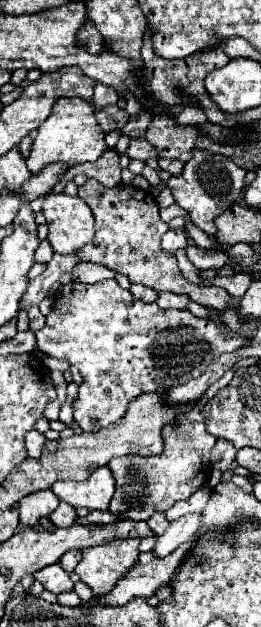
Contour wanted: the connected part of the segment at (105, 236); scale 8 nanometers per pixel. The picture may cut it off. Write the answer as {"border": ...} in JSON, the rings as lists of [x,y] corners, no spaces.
{"border":[[[87,179],[85,185],[79,187],[79,197],[91,207],[95,215],[95,237],[89,245],[77,251],[81,261],[105,265],[117,273],[127,275],[131,283],[141,283],[155,291],[189,295],[191,301],[217,313],[223,313],[229,307],[231,295],[223,287],[199,287],[189,283],[181,275],[177,259],[161,251],[161,237],[169,229],[169,225],[161,221],[159,205],[149,191],[131,185],[119,185],[109,189],[103,187],[97,179]]]}

